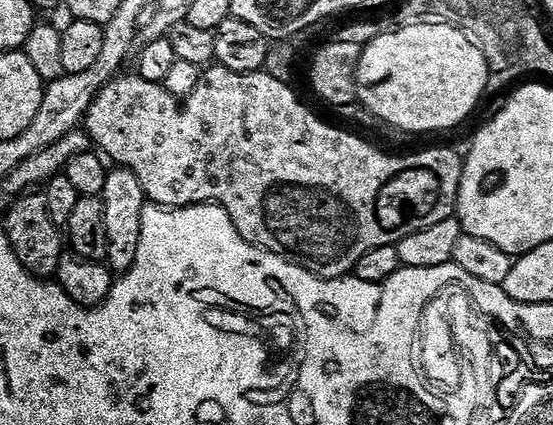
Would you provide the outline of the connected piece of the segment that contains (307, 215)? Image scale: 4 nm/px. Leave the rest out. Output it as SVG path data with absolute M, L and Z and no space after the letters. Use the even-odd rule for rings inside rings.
M209 67L204 70L201 82L199 87L190 95L190 97L178 100L178 98L172 97L168 91L166 91L164 84L156 85L155 83L147 83L147 79L136 75L130 75L130 77L125 77L126 75L118 75L109 82L108 85L102 87L101 92L97 94L95 100L93 100L93 105L85 113L85 119L83 122L84 132L89 134L89 140L94 146L110 162L113 160L112 164L114 166L120 167L122 169L130 169L135 171L135 175L139 175L139 183L143 183L143 191L145 192L146 198L152 204L162 206L167 209L187 209L191 205L204 205L206 203L212 203L214 205L219 205L221 208L227 211L227 215L235 223L235 227L239 231L239 235L247 243L252 245L258 245L260 249L266 249L268 253L274 253L280 257L285 257L288 261L293 261L297 265L301 265L307 271L311 271L316 277L347 277L350 276L355 267L355 263L359 263L359 259L363 259L363 255L367 255L367 251L371 251L375 247L383 247L384 245L392 245L394 242L401 237L401 232L405 229L410 229L413 233L415 231L423 231L423 227L435 227L435 223L443 223L443 219L454 216L455 210L457 208L457 196L459 195L459 183L461 182L461 167L463 164L462 154L459 152L456 153L453 149L425 149L422 153L409 153L406 157L396 157L395 154L389 153L385 154L383 150L376 149L369 141L364 141L361 137L356 137L353 133L348 133L345 129L336 129L333 125L324 125L303 102L297 98L297 93L292 88L292 84L280 81L271 76L267 72L259 73L236 73L235 71L227 71L220 67ZM396 177L401 177L401 186L393 185L393 180Z

